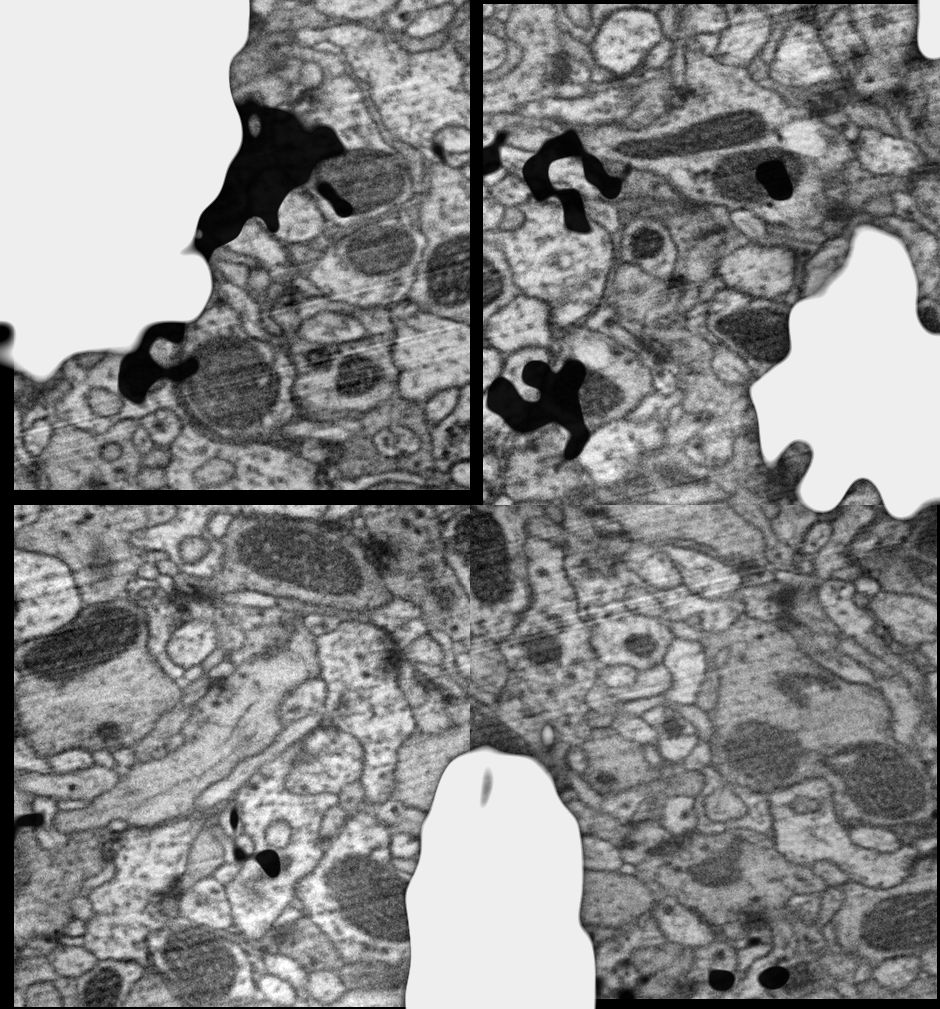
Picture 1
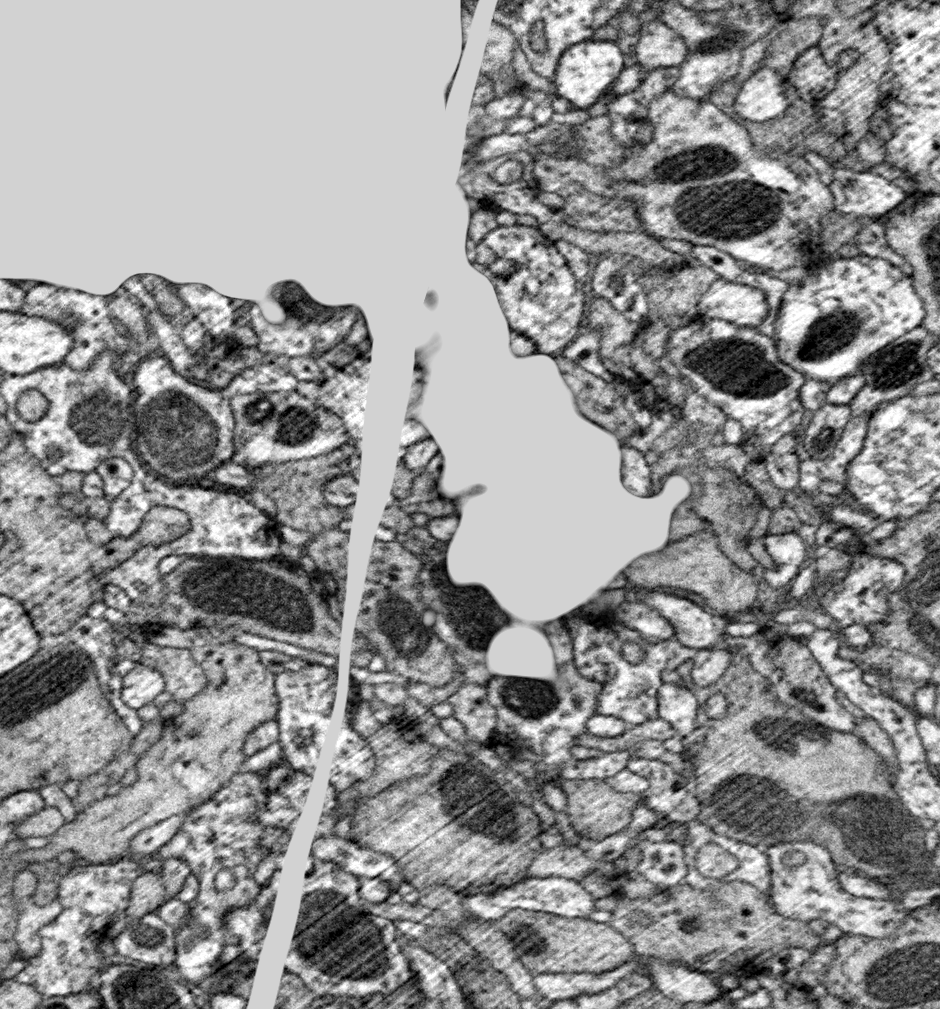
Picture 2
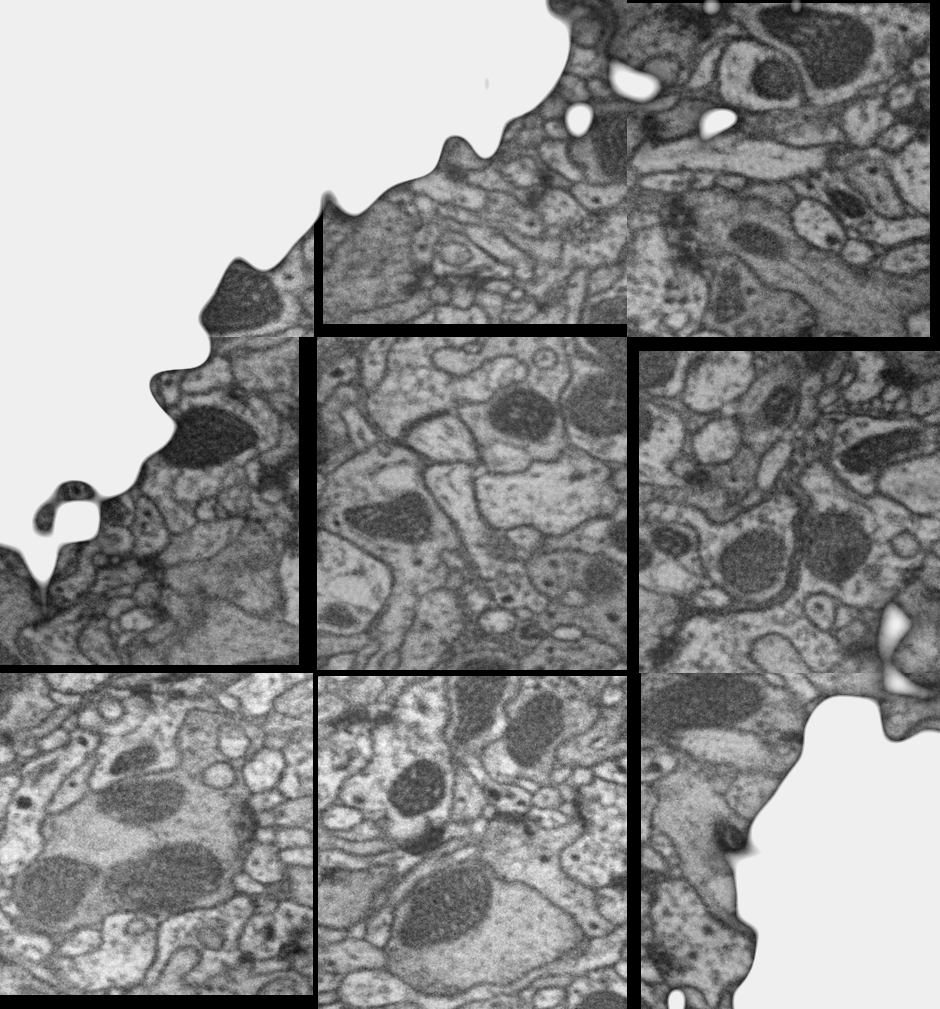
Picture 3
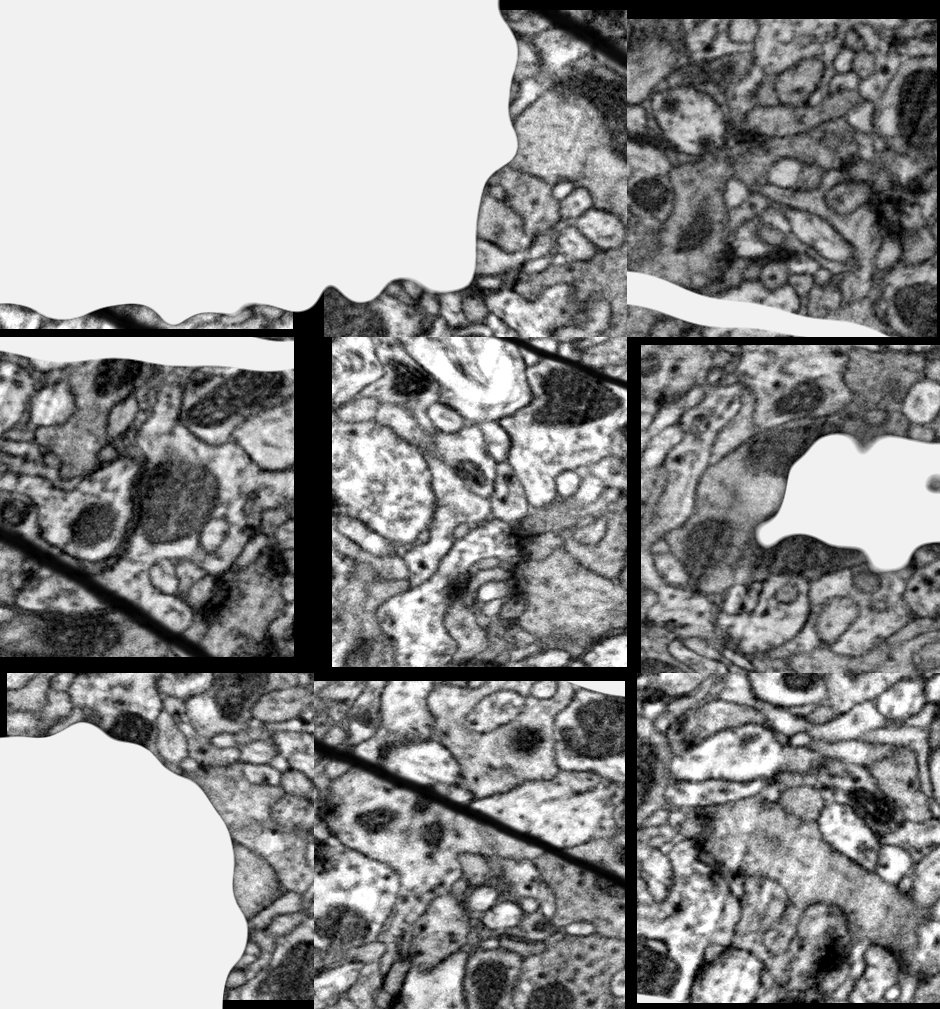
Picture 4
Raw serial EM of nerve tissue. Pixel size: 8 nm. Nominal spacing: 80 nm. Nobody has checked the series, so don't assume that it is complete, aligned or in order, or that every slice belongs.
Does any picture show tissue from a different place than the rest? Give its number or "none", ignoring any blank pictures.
none

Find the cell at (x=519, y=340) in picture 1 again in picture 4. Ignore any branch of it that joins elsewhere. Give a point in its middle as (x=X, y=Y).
(x=417, y=765)

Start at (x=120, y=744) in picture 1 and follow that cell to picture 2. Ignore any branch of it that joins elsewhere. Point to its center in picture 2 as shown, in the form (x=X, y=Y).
(x=47, y=723)

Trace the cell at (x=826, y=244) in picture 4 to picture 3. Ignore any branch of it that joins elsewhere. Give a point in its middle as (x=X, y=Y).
(x=498, y=246)

